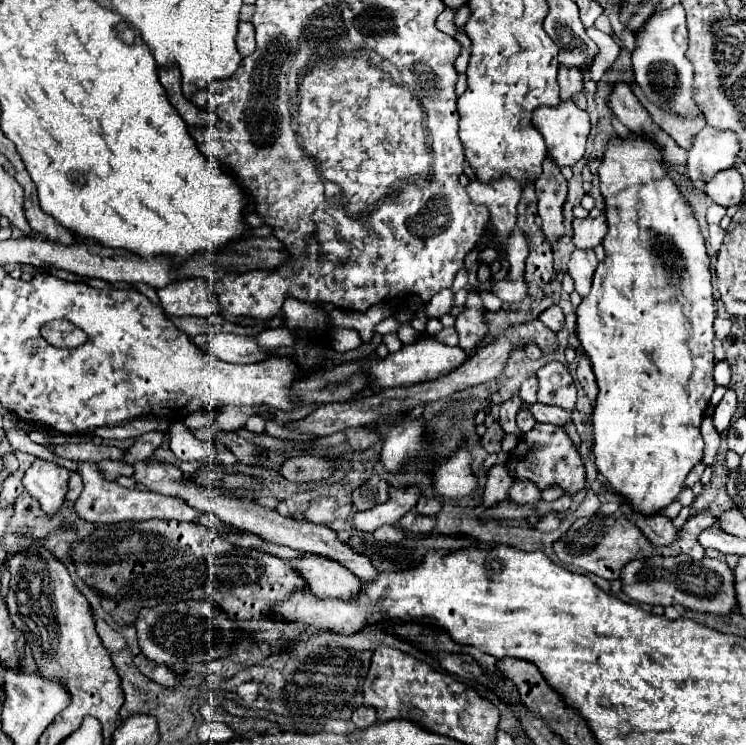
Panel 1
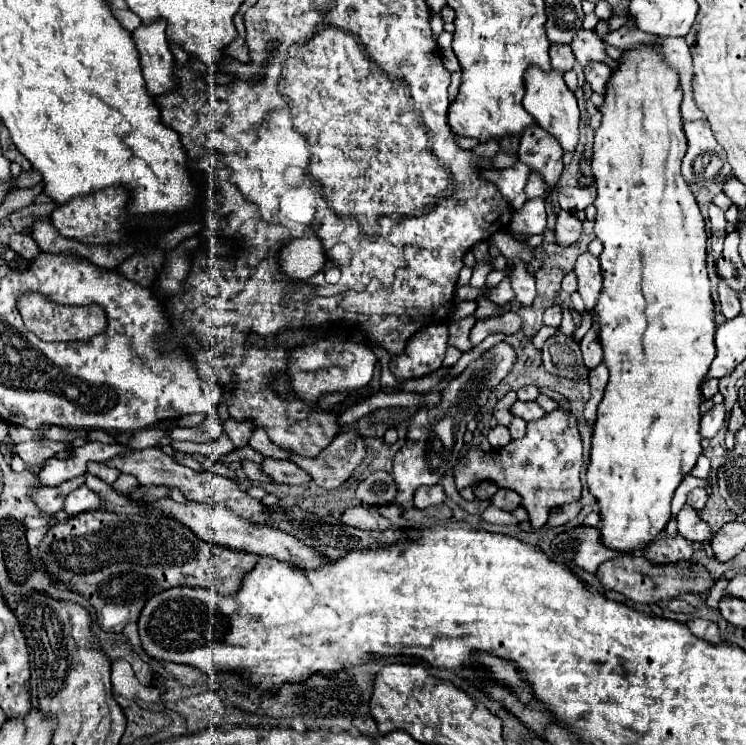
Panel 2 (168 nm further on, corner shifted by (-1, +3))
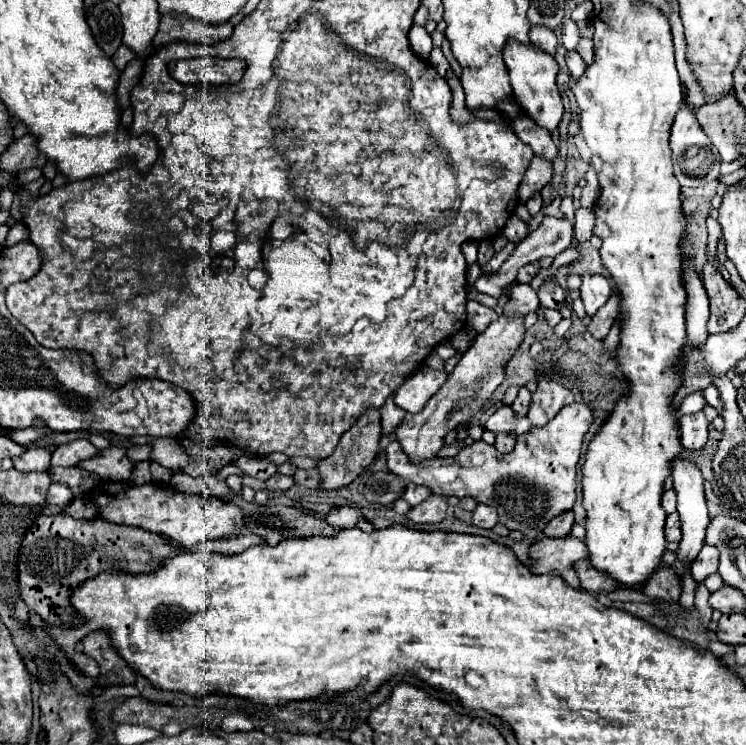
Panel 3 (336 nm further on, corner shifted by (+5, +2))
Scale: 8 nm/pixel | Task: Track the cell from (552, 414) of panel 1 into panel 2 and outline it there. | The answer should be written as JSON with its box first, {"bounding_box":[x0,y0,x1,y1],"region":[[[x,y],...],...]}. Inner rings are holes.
{"bounding_box":[512,401,544,421],"region":[[[514,401],[512,403],[512,411],[514,417],[520,417],[524,421],[536,421],[540,417],[544,417],[544,409],[540,409],[538,403],[522,403],[522,401]]]}

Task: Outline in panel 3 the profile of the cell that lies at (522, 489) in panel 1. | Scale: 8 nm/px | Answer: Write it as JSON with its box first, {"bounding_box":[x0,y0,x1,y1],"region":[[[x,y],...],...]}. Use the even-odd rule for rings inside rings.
{"bounding_box":[472,504,498,528],"region":[[[478,504],[476,510],[474,510],[472,524],[474,526],[480,526],[480,528],[494,528],[498,524],[498,512],[494,510],[494,506]]]}

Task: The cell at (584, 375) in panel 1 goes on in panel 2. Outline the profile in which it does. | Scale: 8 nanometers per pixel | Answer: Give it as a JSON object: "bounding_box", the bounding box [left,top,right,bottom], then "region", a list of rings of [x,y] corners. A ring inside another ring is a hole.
{"bounding_box":[580,323,604,369],"region":[[[598,323],[592,325],[590,331],[582,337],[580,347],[582,347],[582,355],[584,355],[584,365],[588,369],[594,369],[604,357],[602,345],[600,345],[600,339],[598,339]]]}

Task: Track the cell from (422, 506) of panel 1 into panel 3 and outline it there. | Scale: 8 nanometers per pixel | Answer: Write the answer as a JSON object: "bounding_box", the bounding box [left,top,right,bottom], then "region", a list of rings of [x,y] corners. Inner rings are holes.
{"bounding_box":[404,482,432,508],"region":[[[408,482],[408,486],[406,486],[406,492],[404,492],[404,500],[414,508],[414,506],[418,506],[418,504],[422,504],[422,500],[426,500],[428,496],[430,496],[432,492],[430,492],[430,488],[426,488],[426,486],[418,486],[418,484],[412,484],[412,482]]]}

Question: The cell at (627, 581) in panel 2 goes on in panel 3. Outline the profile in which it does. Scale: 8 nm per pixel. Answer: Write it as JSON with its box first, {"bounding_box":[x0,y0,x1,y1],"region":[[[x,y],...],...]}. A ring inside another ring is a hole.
{"bounding_box":[576,560,618,592],"region":[[[580,560],[576,562],[576,572],[580,578],[580,586],[588,592],[614,592],[618,586],[618,582],[612,576],[606,576],[606,572],[594,568],[590,564],[590,560]]]}

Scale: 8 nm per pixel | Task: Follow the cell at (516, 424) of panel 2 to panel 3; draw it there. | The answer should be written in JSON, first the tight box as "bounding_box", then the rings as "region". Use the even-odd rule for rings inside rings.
{"bounding_box":[496,432,516,452],"region":[[[500,432],[500,434],[496,434],[496,450],[498,452],[510,452],[512,448],[514,448],[514,444],[516,444],[516,436],[514,434],[510,434],[510,432]]]}

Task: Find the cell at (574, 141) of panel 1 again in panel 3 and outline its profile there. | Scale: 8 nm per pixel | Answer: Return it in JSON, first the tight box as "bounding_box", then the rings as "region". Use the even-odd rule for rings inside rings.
{"bounding_box":[504,40,564,132],"region":[[[510,40],[506,44],[504,62],[510,70],[510,84],[512,84],[514,98],[518,102],[522,114],[530,116],[538,126],[546,128],[548,132],[558,130],[558,124],[564,114],[564,106],[562,106],[560,90],[556,86],[556,76],[558,76],[556,60],[532,44],[522,46],[522,44],[516,44],[516,40]]]}

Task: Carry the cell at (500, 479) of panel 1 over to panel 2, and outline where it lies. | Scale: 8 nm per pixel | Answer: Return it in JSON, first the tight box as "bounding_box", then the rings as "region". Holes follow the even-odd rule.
{"bounding_box":[474,483,498,501],"region":[[[480,483],[476,489],[474,489],[474,495],[478,501],[484,501],[484,499],[490,499],[494,493],[498,491],[498,487],[494,483]]]}

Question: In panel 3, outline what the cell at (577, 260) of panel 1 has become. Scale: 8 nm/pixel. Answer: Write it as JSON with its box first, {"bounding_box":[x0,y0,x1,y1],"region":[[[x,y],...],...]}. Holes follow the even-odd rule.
{"bounding_box":[580,274,612,316],"region":[[[582,274],[582,286],[580,286],[580,298],[584,302],[586,314],[594,316],[600,306],[606,304],[606,300],[612,294],[612,284],[608,278],[600,274]]]}

